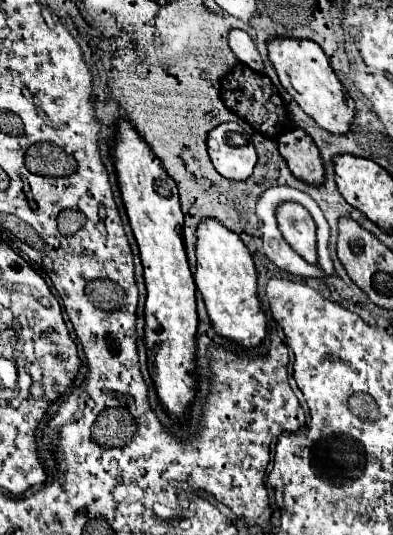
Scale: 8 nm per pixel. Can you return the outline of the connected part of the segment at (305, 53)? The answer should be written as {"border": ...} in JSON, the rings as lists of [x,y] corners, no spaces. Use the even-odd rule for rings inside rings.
{"border":[[[272,40],[268,48],[270,48],[270,62],[276,68],[282,86],[300,104],[300,108],[310,118],[314,118],[314,122],[320,128],[328,130],[330,134],[338,136],[348,134],[356,114],[356,106],[346,88],[342,86],[342,82],[336,78],[324,50],[310,40]]]}

